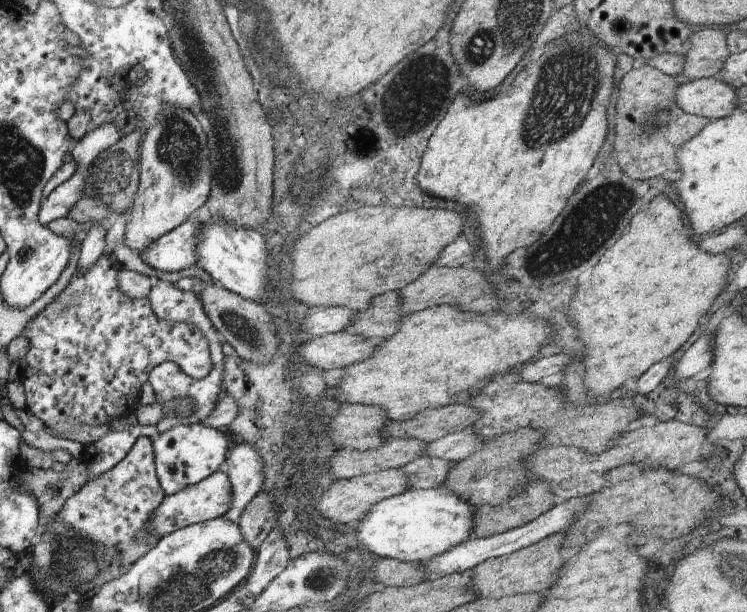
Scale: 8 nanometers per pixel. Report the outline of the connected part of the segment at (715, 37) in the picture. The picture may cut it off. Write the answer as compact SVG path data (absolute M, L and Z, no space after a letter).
M704 28L688 38L690 50L684 54L682 75L690 81L711 78L722 70L726 58L731 56L726 48L727 32L720 28Z

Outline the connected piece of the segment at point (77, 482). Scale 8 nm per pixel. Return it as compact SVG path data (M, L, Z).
M72 458L62 472L27 468L22 474L22 488L32 494L40 508L40 531L57 518L64 504L88 481L86 461Z

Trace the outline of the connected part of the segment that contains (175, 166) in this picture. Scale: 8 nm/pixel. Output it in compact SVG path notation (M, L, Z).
M161 103L161 107L159 110L159 121L156 122L155 126L152 126L150 129L146 130L143 134L143 138L139 147L139 186L138 191L136 192L136 198L134 198L134 206L132 206L131 212L128 214L128 220L126 224L126 234L124 234L124 239L126 239L126 244L132 251L136 253L144 252L144 250L148 249L149 245L152 245L152 242L157 242L161 237L164 237L168 232L171 232L172 230L175 230L178 226L184 225L191 217L195 216L195 213L197 212L198 208L202 207L204 204L207 203L208 198L211 195L211 189L212 189L212 172L210 172L210 152L208 152L208 137L207 134L204 133L204 130L202 129L202 125L197 120L194 113L192 113L190 110L185 109L179 109L175 108L174 106L166 106L163 107L163 103Z

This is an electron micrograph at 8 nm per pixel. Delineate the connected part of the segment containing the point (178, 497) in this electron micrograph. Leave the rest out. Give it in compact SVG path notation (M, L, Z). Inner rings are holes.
M217 471L216 474L212 474L211 477L206 478L199 484L188 486L187 489L182 490L179 494L165 495L162 504L152 514L150 532L152 532L152 536L156 536L160 540L162 537L188 526L208 522L218 517L223 518L224 514L231 510L233 497L234 492L232 491L228 474L226 474L226 471Z

